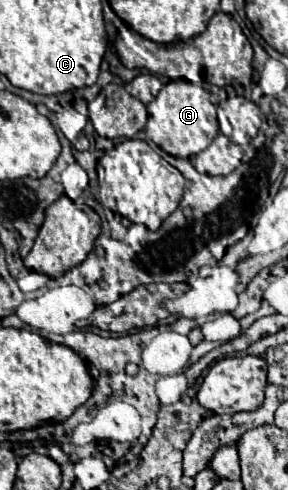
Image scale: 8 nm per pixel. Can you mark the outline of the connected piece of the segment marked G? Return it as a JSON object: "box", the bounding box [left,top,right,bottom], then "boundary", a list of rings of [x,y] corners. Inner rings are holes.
{"box":[146,80,218,158],"boundary":[[[186,80],[168,82],[154,102],[148,104],[148,114],[146,136],[170,156],[190,158],[208,148],[218,134],[216,106],[210,101],[210,94],[201,85]]]}

